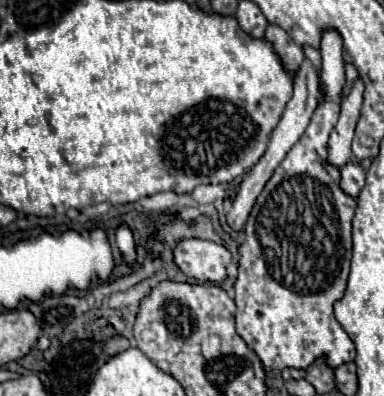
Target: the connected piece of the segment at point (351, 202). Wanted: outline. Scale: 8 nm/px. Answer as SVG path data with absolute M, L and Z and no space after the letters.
M323 29L321 33L321 87L325 97L317 105L309 127L301 139L291 147L287 157L279 163L273 177L257 197L245 227L245 241L239 249L239 277L235 281L235 305L237 305L237 333L251 351L257 353L267 369L283 371L285 367L307 369L317 357L325 355L331 367L351 363L355 359L353 341L341 329L333 315L333 305L343 297L347 289L347 277L351 269L351 221L355 215L355 199L343 193L339 187L341 173L327 163L327 139L339 119L345 87L345 63L343 63L343 39L335 29Z

